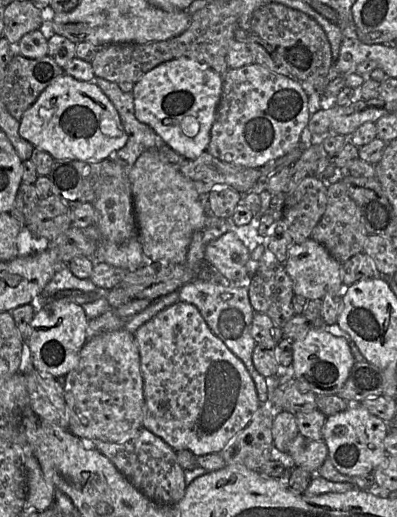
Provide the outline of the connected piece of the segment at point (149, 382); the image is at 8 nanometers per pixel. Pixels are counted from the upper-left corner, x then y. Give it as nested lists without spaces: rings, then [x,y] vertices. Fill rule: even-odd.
[[[177,301],[157,313],[153,318],[141,325],[135,331],[134,337],[139,350],[140,368],[143,377],[143,391],[145,398],[143,428],[160,437],[175,451],[188,450],[196,457],[212,453],[221,453],[229,443],[248,426],[255,412],[261,405],[254,381],[243,362],[211,331],[197,307],[186,302]]]

